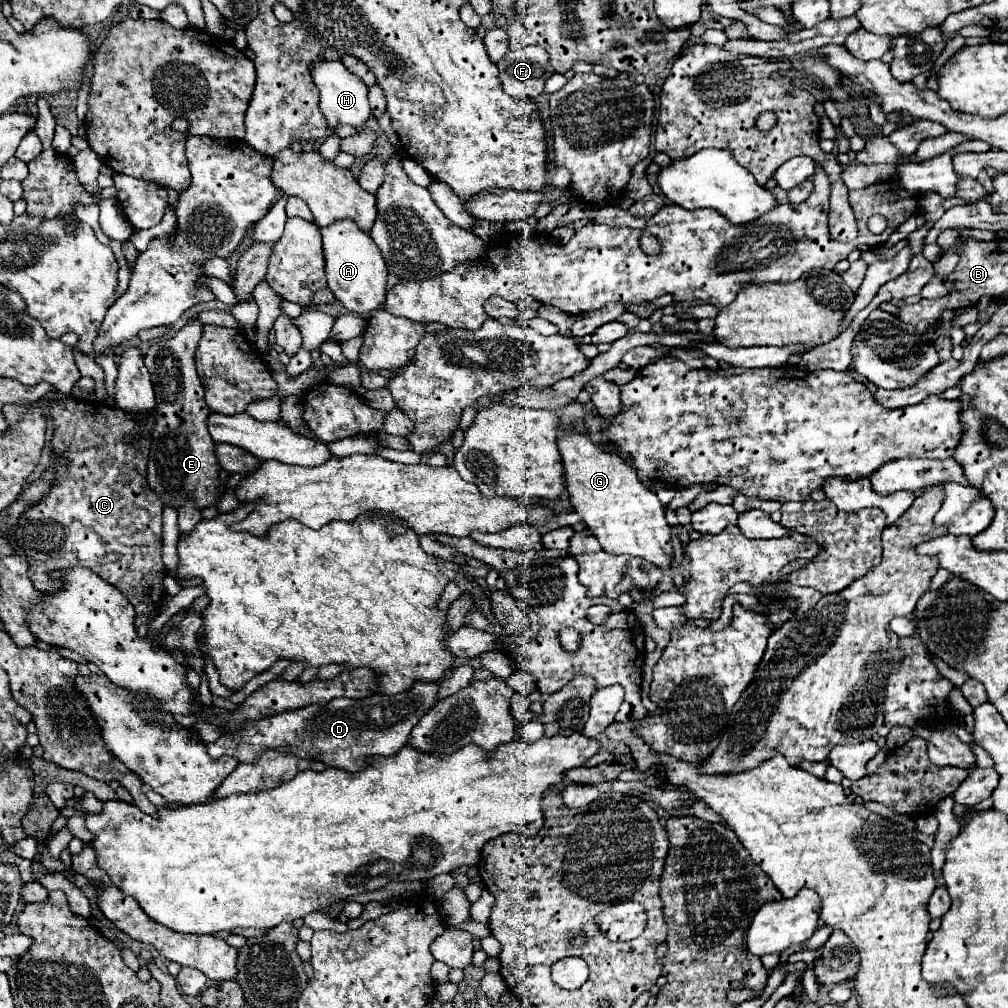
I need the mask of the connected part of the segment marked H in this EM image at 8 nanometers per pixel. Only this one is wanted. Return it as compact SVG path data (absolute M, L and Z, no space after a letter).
M340 60L316 62L316 66L312 68L312 76L314 76L314 84L320 90L320 112L324 114L332 130L342 124L362 128L368 122L368 118L372 116L372 108L368 104L368 88L364 86L364 82L360 82L360 78L350 74Z

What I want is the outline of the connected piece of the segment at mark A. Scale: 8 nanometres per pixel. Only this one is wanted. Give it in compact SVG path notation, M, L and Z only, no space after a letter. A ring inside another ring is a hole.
M340 220L332 226L320 230L324 238L324 258L326 258L326 278L328 286L338 298L338 302L358 316L370 316L378 310L386 300L386 282L388 282L388 266L384 256L380 254L374 240L358 230L354 222Z

